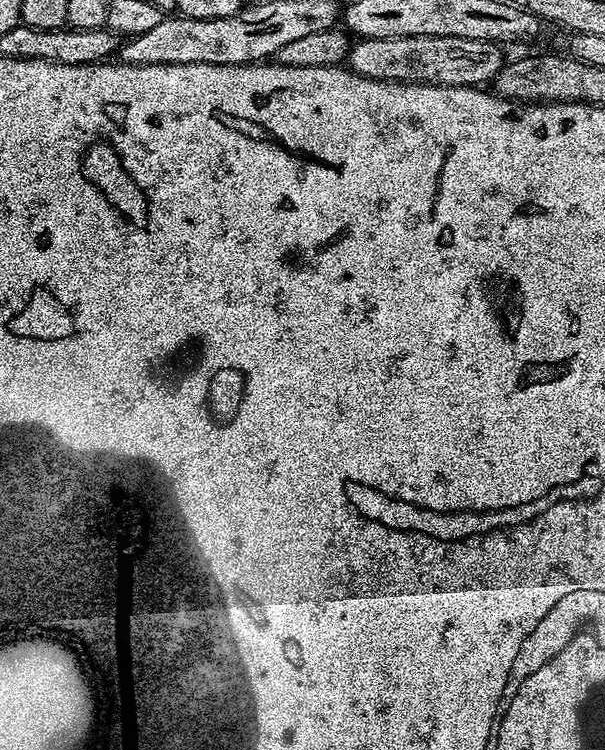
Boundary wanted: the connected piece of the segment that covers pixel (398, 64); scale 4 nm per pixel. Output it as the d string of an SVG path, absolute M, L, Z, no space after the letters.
M407 36L406 38L357 39L349 47L347 67L375 80L398 80L401 84L437 84L474 88L495 81L506 63L505 49L492 40L453 36Z

